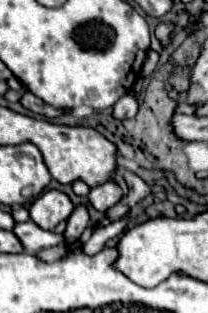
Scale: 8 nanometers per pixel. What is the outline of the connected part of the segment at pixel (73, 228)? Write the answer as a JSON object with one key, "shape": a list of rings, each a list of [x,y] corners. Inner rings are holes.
{"shape":[[[78,204],[76,208],[74,208],[74,212],[72,212],[72,216],[68,218],[68,226],[66,226],[66,232],[64,232],[64,236],[66,236],[66,244],[70,244],[70,242],[76,242],[78,238],[80,238],[80,234],[84,232],[84,228],[88,226],[88,220],[90,220],[90,216],[88,216],[88,208],[84,206],[84,204]]]}

